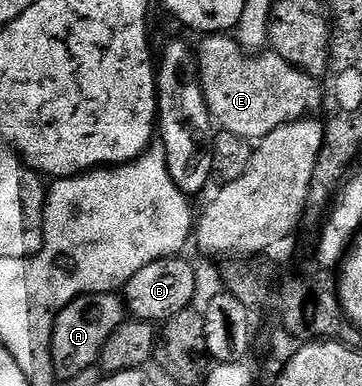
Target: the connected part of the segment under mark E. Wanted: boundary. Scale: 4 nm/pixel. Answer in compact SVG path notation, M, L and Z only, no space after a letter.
M209 34L204 37L201 45L196 45L197 72L201 76L201 89L209 107L209 115L225 127L224 131L238 140L246 142L261 141L265 135L271 134L276 128L287 126L291 122L302 119L306 115L309 103L313 100L314 77L303 70L291 66L279 54L270 50L261 50L250 54L229 34Z

